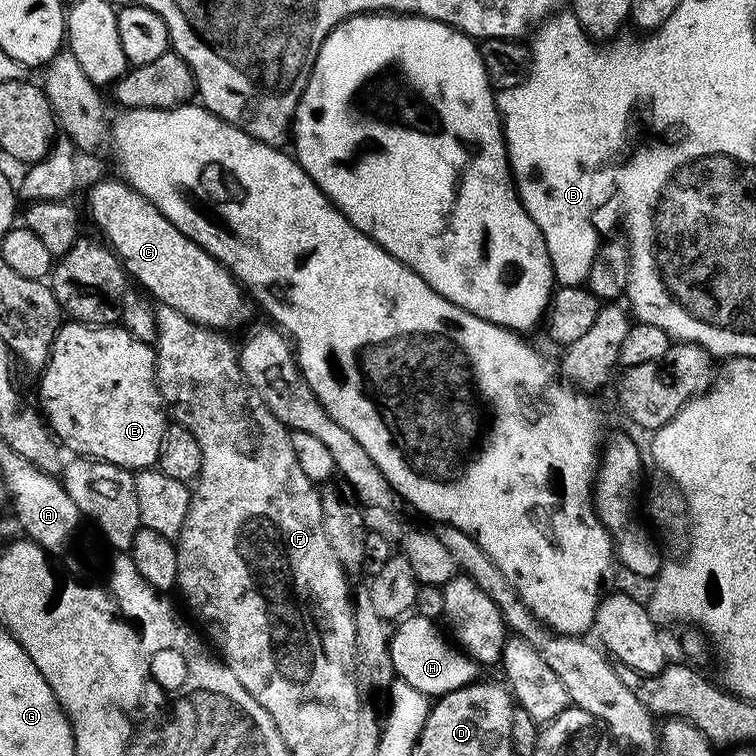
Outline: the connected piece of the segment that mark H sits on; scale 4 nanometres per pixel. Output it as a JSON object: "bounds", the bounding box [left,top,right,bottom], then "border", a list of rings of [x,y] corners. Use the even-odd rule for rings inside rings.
{"bounds":[390,614,480,698],"border":[[[419,614],[409,615],[397,625],[390,644],[395,675],[429,698],[439,698],[477,681],[480,666],[438,628],[439,623]]]}

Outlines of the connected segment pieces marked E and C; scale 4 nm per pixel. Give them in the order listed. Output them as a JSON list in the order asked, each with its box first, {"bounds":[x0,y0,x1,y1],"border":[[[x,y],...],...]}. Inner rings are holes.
[{"bounds":[40,322,170,470],"border":[[[64,322],[57,327],[56,335],[50,341],[52,347],[52,357],[43,365],[44,381],[40,384],[40,392],[44,395],[43,415],[46,417],[46,423],[54,433],[55,439],[69,453],[77,452],[80,456],[93,456],[91,459],[96,462],[105,464],[117,464],[119,468],[127,468],[129,470],[139,470],[142,468],[151,468],[160,459],[160,447],[162,446],[162,438],[164,431],[168,429],[170,416],[164,413],[164,400],[166,404],[166,396],[162,391],[161,381],[158,379],[156,371],[156,354],[151,344],[143,344],[138,342],[138,338],[134,338],[122,326],[96,327],[92,324],[82,324],[75,322]]]},{"bounds":[88,179,253,330],"border":[[[123,179],[98,181],[88,192],[88,208],[92,211],[93,222],[98,227],[104,228],[103,239],[123,264],[127,275],[133,281],[136,279],[141,284],[137,285],[153,301],[178,310],[178,314],[186,314],[186,318],[202,326],[217,330],[240,328],[251,318],[253,305],[241,284],[232,276],[232,271],[225,264],[219,264],[209,252],[202,250],[202,246],[194,243],[189,236],[182,234],[178,226],[171,224],[146,197],[135,192]]]}]

